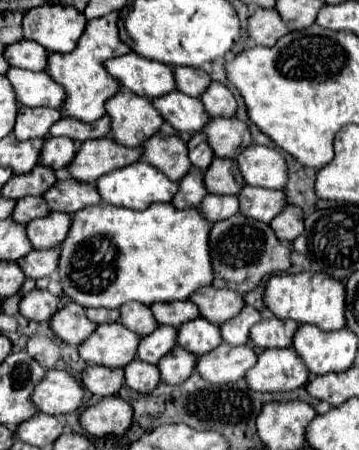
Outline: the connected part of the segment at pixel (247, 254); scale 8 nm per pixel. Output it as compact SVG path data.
M243 214L213 224L209 246L215 270L213 284L217 288L233 288L241 294L247 294L257 288L261 280L291 268L291 250L277 240L273 228L253 218L245 218Z

